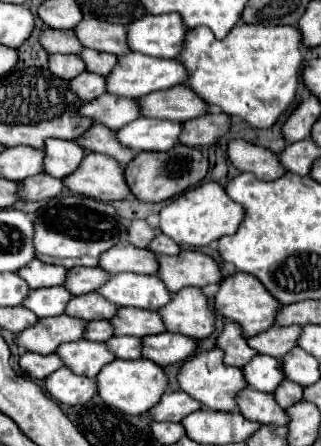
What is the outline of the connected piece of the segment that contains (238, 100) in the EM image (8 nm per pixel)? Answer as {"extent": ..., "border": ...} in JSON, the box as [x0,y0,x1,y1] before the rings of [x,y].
{"extent":[178,25,302,129],"border":[[[236,25],[236,29],[232,29],[222,41],[218,41],[208,27],[194,27],[188,29],[188,37],[184,37],[184,49],[180,51],[178,61],[184,65],[184,69],[188,69],[186,85],[204,103],[216,105],[226,115],[236,115],[252,127],[268,129],[278,121],[278,115],[282,115],[294,101],[296,85],[300,83],[298,75],[302,69],[300,47],[300,31],[290,25]]]}

